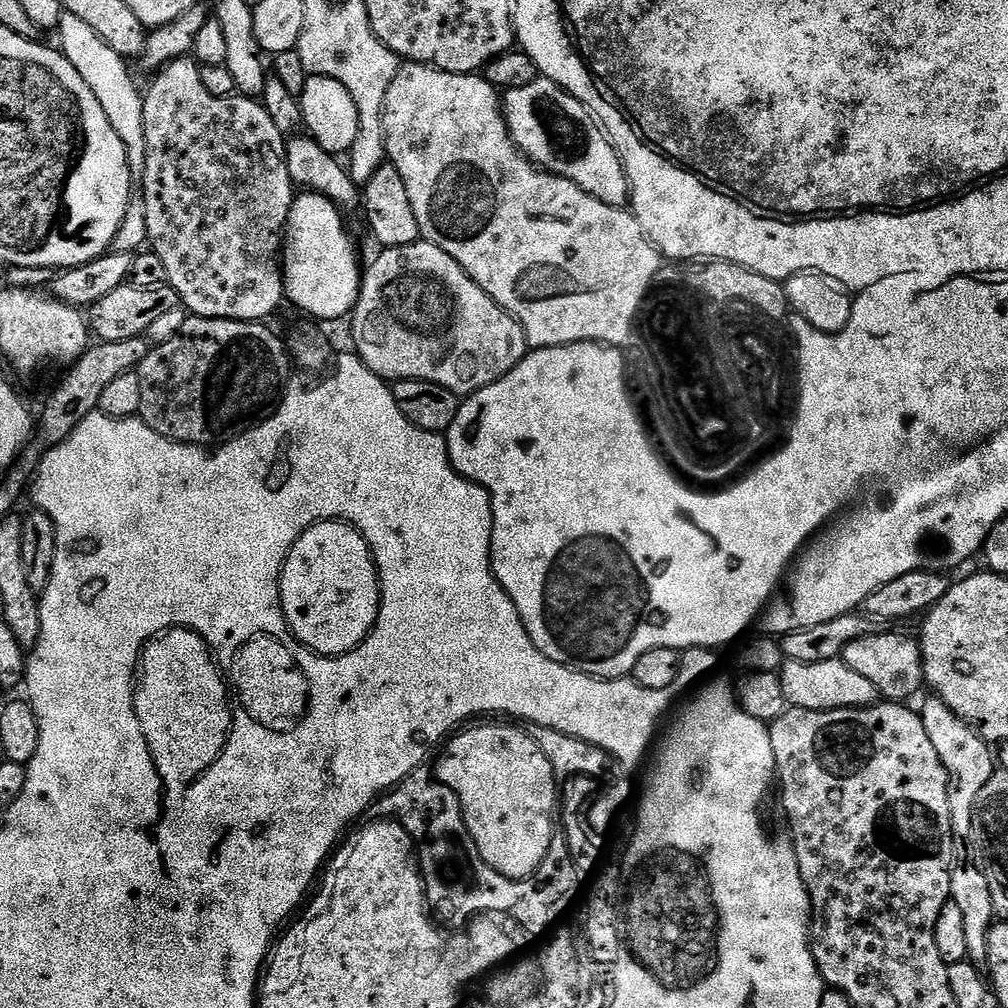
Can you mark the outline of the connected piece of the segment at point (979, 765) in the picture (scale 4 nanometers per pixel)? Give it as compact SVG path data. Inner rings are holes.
M931 698L919 709L922 722L926 726L926 735L930 738L934 750L938 750L938 758L942 758L942 766L948 775L948 797L950 798L950 822L952 823L952 839L957 845L971 845L972 823L974 822L974 802L978 802L978 793L982 786L990 782L998 764L991 752L989 741L985 740L971 724L950 706L946 706L939 698Z

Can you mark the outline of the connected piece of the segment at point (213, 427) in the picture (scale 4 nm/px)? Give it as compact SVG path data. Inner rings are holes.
M189 315L182 330L164 344L157 344L139 366L142 382L142 406L139 419L150 430L168 440L197 446L229 444L235 436L249 432L280 408L289 387L290 353L285 341L279 340L264 322L219 320Z

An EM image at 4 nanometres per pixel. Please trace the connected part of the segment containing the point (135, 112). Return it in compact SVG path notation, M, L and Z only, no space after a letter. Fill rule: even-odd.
M64 12L60 17L59 51L63 52L65 58L82 74L82 82L94 90L94 98L104 105L106 118L112 120L114 134L122 138L122 144L128 151L128 165L132 170L133 177L143 177L146 166L146 134L144 133L144 98L141 89L136 89L136 84L132 81L132 76L128 73L125 57L114 54L82 18L74 18L74 14Z

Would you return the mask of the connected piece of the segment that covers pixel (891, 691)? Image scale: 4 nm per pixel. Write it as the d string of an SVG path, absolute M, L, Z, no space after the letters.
M881 630L875 636L858 638L858 642L850 642L850 646L846 646L842 658L846 662L846 666L850 666L850 670L855 670L857 674L862 674L862 678L874 682L877 693L885 701L911 701L911 696L919 688L925 687L924 663L920 645L913 637L911 640L908 636L895 636L892 632Z

